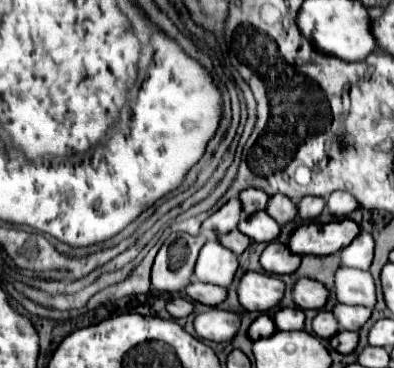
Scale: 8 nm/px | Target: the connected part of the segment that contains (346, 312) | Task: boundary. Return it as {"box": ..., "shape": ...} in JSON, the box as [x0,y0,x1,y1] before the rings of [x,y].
{"box":[333,305,371,331],"shape":[[[337,305],[333,309],[333,313],[335,313],[341,329],[347,329],[347,331],[359,331],[371,317],[369,307],[353,307],[353,305]]]}

